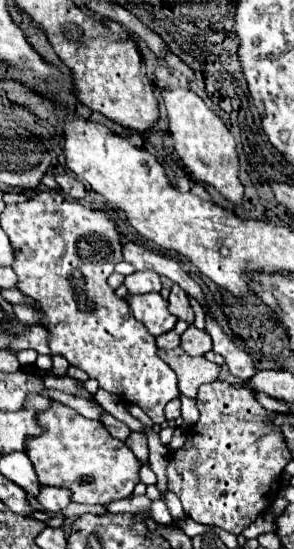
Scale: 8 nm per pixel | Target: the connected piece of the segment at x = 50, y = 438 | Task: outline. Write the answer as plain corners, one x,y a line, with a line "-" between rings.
52,400
46,410
38,412
36,422
44,432
40,436
28,436
24,446
42,486
68,488
72,490
74,502
100,506
108,506
132,494
142,464
122,440
116,440
104,428
102,422
88,420
58,400

